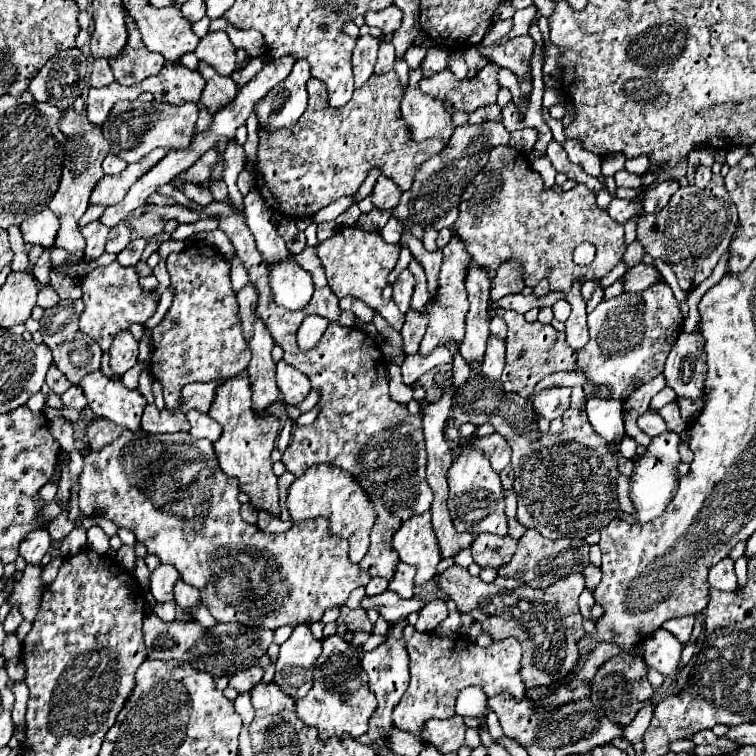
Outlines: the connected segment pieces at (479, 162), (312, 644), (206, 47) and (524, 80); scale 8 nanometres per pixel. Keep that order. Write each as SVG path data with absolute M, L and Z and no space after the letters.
M487 120L473 126L471 124L457 126L445 150L425 160L415 174L409 200L411 220L423 228L435 228L435 230L453 228L459 216L459 202L465 188L473 182L477 172L485 168L489 152L495 146L507 146L507 144L509 144L509 132L505 130L501 120Z
M297 626L281 644L273 682L291 698L301 698L313 684L313 666L321 654L321 642L311 636L309 626Z
M211 32L201 38L195 56L199 62L215 68L221 76L229 76L235 70L235 46L231 44L227 32Z
M529 34L525 36L517 36L501 46L487 46L481 48L483 56L487 56L491 62L509 68L519 82L521 88L521 102L517 106L519 114L525 114L527 106L529 106L529 96L533 90L533 78L531 78L531 56L535 50L535 42Z

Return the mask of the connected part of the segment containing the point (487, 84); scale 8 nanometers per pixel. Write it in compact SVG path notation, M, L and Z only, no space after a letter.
M487 64L481 70L481 78L457 80L453 72L445 70L435 76L423 78L419 82L419 88L423 94L445 102L449 112L473 112L481 106L493 104L501 86L497 82L497 66Z

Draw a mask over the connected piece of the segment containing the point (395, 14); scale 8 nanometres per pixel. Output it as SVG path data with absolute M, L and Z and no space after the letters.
M393 4L393 6L387 6L385 10L379 10L379 12L367 12L365 24L377 26L383 34L393 34L401 26L401 18L403 18L403 12Z

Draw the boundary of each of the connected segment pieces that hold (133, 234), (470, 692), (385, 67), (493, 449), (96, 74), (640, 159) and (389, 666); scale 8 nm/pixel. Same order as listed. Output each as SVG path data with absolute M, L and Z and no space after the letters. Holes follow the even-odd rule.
M211 202L203 206L201 212L189 210L181 204L171 204L171 206L139 206L135 208L121 224L113 228L113 234L105 246L105 252L119 254L121 250L127 248L127 244L135 238L145 238L149 240L153 234L163 232L163 222L175 220L175 222L197 222L203 218L215 216L219 222L219 230L223 230L231 244L235 246L237 258L243 262L243 266L249 272L249 282L253 284L259 300L257 300L257 318L261 318L273 338L275 344L279 344L285 352L283 360L309 376L311 388L317 390L319 396L319 416L313 424L297 428L293 434L293 440L289 448L285 450L281 462L285 468L301 476L307 468L315 464L331 464L337 468L343 468L349 472L361 488L367 492L369 500L373 502L377 510L377 520L371 530L371 544L363 560L359 562L359 568L369 572L371 576L383 576L389 580L393 576L393 564L397 564L399 556L391 546L393 534L403 526L405 520L409 520L415 514L429 512L431 502L433 502L433 492L425 480L425 466L427 466L427 452L425 452L425 440L423 440L423 430L421 430L421 420L419 428L415 428L411 422L413 418L409 416L407 408L399 402L391 400L389 394L389 380L387 380L387 366L385 360L377 348L377 342L371 340L365 332L361 332L357 326L345 328L337 324L339 316L339 304L337 296L329 288L329 282L325 278L325 268L319 262L317 248L307 246L299 256L297 262L301 268L305 268L315 282L315 292L309 303L299 312L289 312L273 304L269 286L267 286L267 276L265 276L265 262L261 260L261 254L257 252L253 234L247 228L243 212L233 208L229 202ZM315 314L323 316L329 320L329 328L317 342L313 350L299 350L295 342L295 334L299 324L303 322L305 316Z
M472 686L461 691L457 696L457 708L455 712L459 716L475 716L481 720L479 728L486 728L487 723L484 712L487 707L487 696L481 688Z
M389 42L379 44L379 54L377 54L377 64L375 64L375 74L387 74L393 70L395 62L395 48Z
M493 432L493 434L489 434L489 436L473 436L471 440L463 442L463 444L457 446L457 448L453 448L453 458L461 456L461 452L467 450L467 448L477 448L477 450L481 450L481 452L489 458L491 468L493 468L495 472L501 472L501 470L511 462L511 446L509 446L509 444L505 442L505 438L499 436L497 432Z
M97 58L93 62L93 70L91 70L90 86L95 88L101 88L101 86L107 86L114 82L114 76L111 74L111 68L109 68L109 62L105 58Z
M637 156L637 158L631 158L625 162L625 170L629 172L635 172L635 174L645 174L649 170L651 162L649 162L649 156Z
M405 620L403 622L397 622L397 624L391 624L389 626L389 636L387 636L387 642L381 644L379 648L371 650L371 652L365 652L361 664L365 668L365 672L369 674L369 688L375 692L377 696L377 708L369 720L369 732L367 736L375 742L377 748L385 748L389 750L389 740L381 736L381 730L391 730L393 728L393 720L391 720L391 712L395 708L395 704L401 700L401 696L405 694L405 688L409 684L409 656L405 652L405 644L401 644L401 632L403 632L403 626L405 626Z

